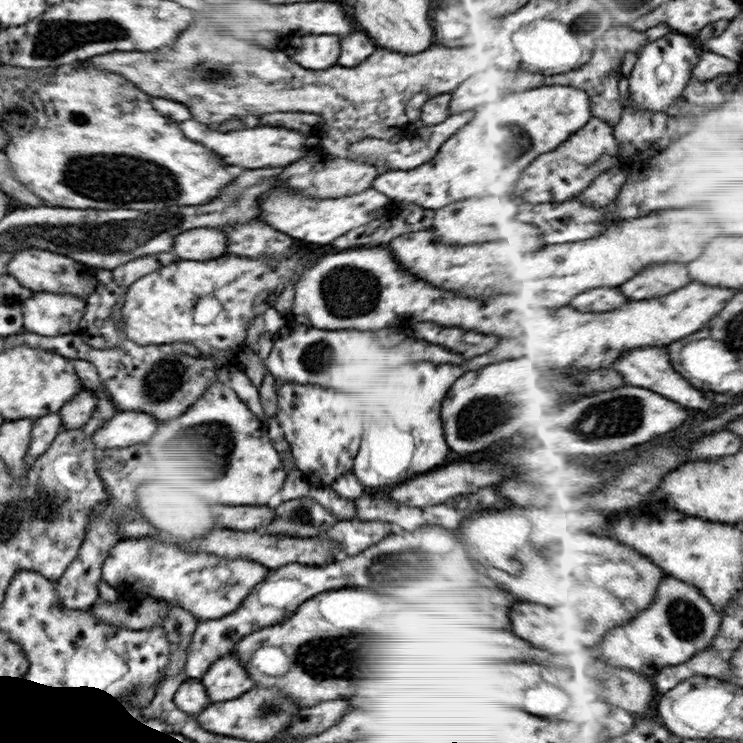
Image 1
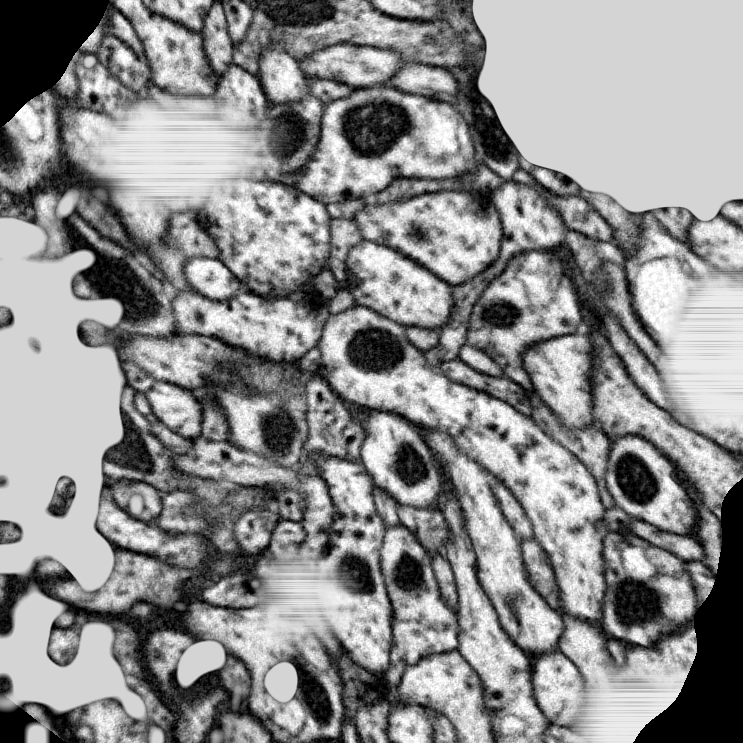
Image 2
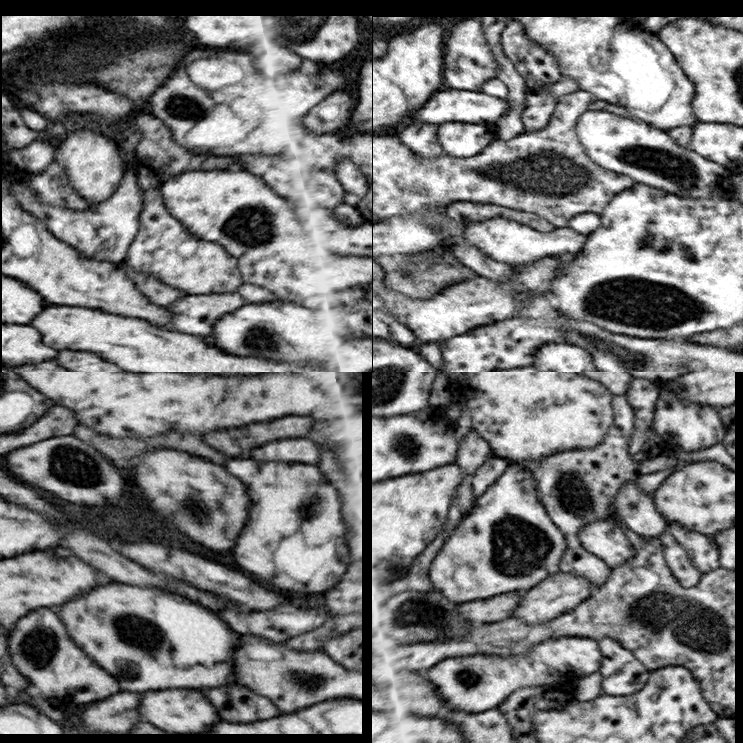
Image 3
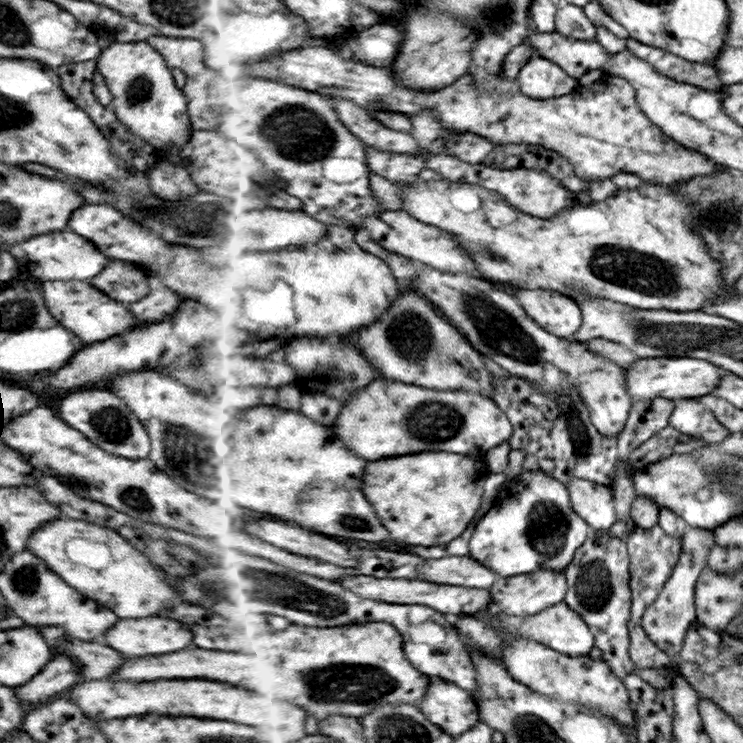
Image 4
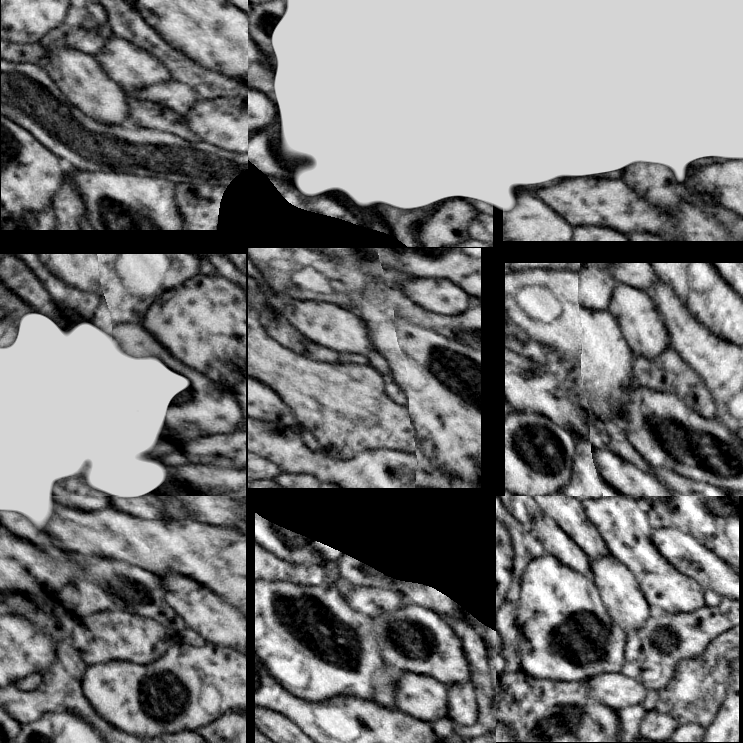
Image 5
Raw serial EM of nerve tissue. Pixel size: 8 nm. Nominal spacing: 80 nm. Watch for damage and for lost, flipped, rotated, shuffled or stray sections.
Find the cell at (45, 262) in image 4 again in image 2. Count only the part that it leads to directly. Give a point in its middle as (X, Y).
(582, 641)

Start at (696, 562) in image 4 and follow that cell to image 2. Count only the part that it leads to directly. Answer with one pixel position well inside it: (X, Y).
(218, 46)

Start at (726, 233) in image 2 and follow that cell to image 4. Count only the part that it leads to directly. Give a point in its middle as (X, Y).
(158, 636)

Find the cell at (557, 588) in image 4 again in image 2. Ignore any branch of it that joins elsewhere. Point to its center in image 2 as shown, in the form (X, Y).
(361, 66)

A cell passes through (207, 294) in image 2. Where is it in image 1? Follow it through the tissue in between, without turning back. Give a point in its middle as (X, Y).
(201, 245)

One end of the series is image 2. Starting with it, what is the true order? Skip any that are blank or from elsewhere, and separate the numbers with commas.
2, 3, 1, 5, 4

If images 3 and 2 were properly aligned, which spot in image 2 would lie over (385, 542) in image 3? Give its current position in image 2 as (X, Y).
(475, 226)

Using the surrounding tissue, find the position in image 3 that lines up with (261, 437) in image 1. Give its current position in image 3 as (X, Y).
(465, 530)

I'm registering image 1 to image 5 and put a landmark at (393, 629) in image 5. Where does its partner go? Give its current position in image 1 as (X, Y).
(293, 704)

